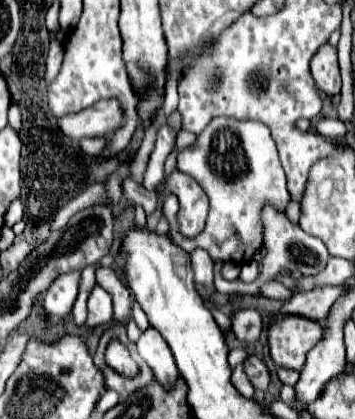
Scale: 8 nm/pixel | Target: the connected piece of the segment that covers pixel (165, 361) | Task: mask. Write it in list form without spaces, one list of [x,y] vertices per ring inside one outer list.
[[[149,326],[143,332],[143,336],[137,340],[137,352],[153,370],[155,380],[165,390],[171,390],[171,386],[179,378],[179,370],[175,366],[175,360],[173,360],[173,354],[171,354],[167,342],[163,340],[163,336],[153,326]]]

